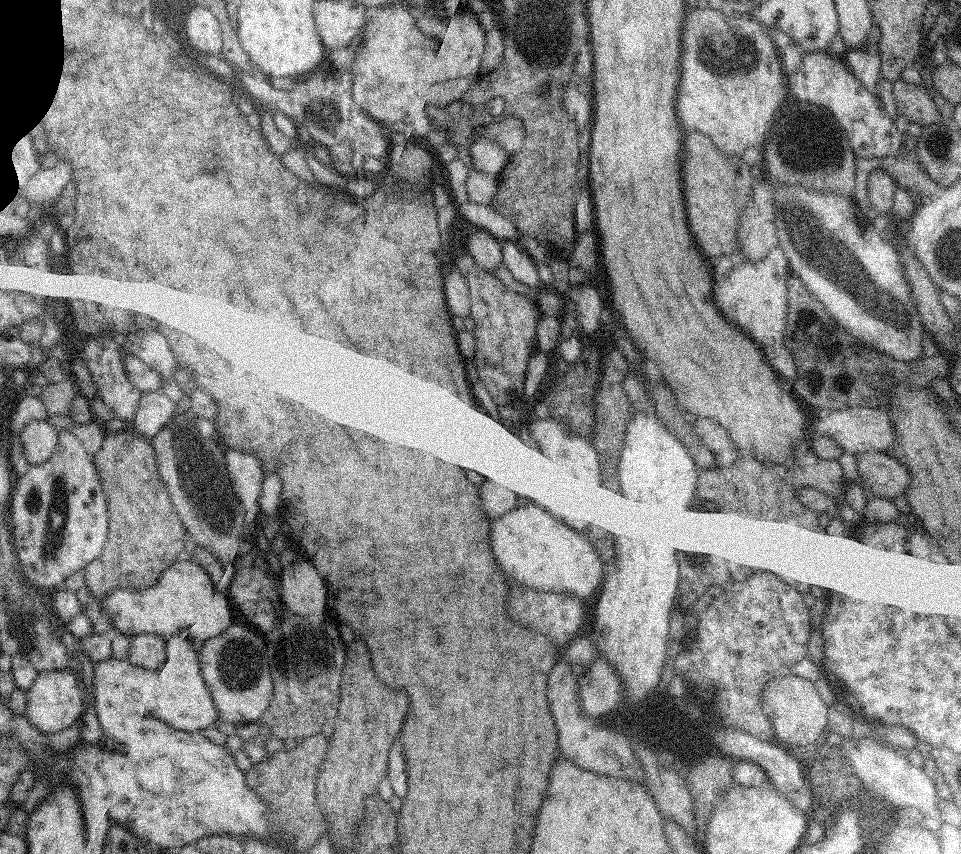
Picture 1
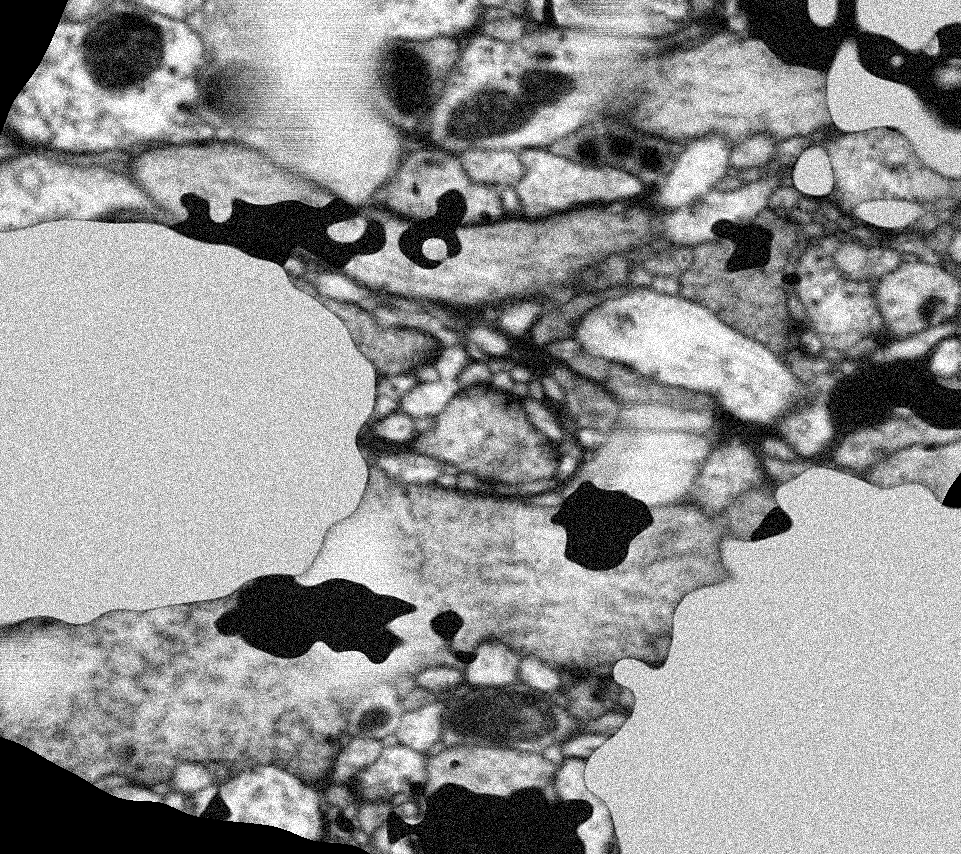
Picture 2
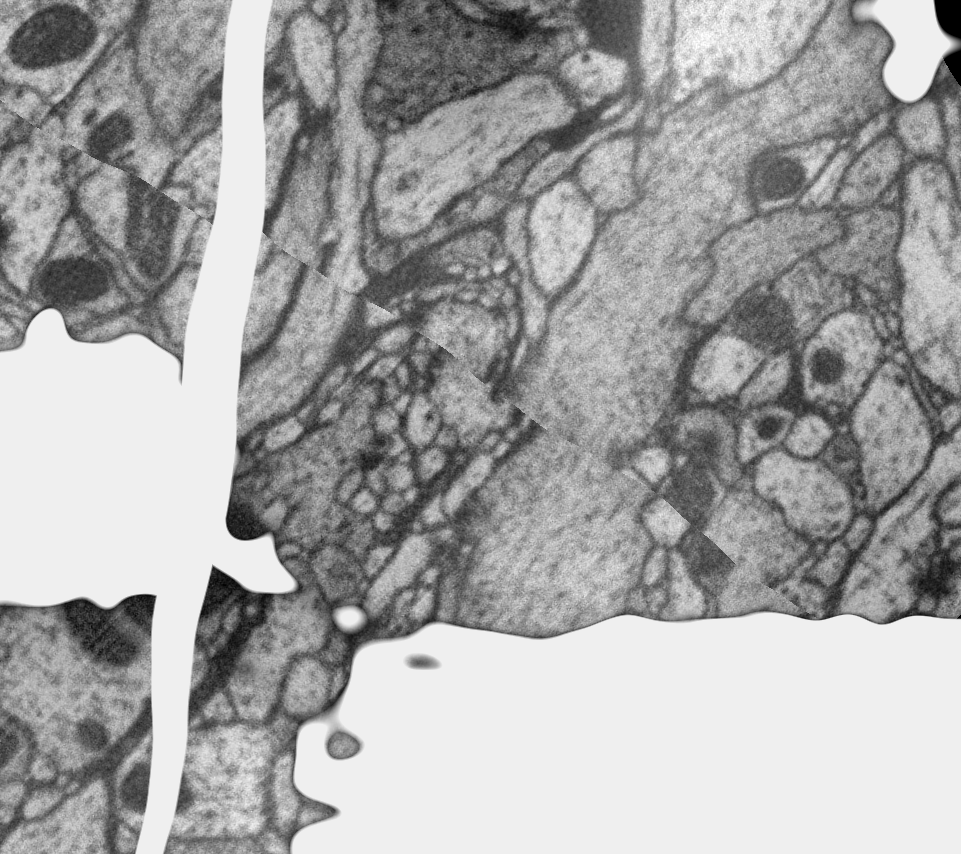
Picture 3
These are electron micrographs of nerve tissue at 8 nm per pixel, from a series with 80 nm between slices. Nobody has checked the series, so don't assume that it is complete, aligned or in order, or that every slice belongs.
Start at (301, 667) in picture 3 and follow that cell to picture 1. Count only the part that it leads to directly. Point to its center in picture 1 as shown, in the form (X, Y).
(339, 21)

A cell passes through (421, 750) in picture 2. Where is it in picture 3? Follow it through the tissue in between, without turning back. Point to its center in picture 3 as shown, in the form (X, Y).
(682, 612)

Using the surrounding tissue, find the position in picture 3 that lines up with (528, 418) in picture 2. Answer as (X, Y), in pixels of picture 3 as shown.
(446, 312)

